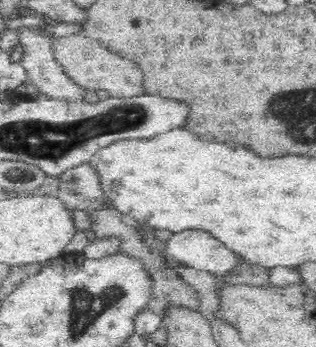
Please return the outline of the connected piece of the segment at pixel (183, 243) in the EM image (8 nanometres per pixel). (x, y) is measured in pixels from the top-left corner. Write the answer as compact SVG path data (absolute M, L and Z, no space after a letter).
M201 229L173 232L165 250L188 267L207 271L220 278L235 269L238 257L213 234Z

